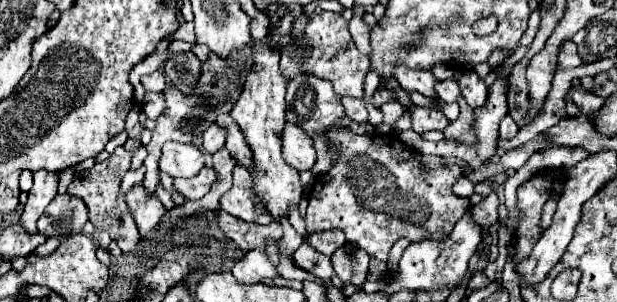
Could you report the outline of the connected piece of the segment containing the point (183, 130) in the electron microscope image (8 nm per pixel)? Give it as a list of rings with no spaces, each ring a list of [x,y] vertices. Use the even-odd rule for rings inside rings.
[[[243,47],[239,51],[233,51],[227,57],[219,57],[215,53],[209,53],[207,61],[201,65],[201,75],[199,81],[195,83],[195,87],[185,95],[181,89],[177,89],[175,85],[169,87],[163,95],[167,101],[167,107],[163,109],[163,113],[157,117],[155,121],[155,129],[151,143],[147,145],[147,159],[145,159],[145,189],[149,193],[155,191],[157,183],[159,183],[159,153],[163,143],[167,141],[177,141],[177,143],[191,143],[199,133],[203,133],[203,129],[207,129],[211,123],[217,121],[217,117],[221,113],[229,113],[231,107],[235,105],[235,101],[239,99],[243,85],[245,85],[245,77],[249,73],[249,69],[253,67],[253,55],[251,55],[251,47]]]

